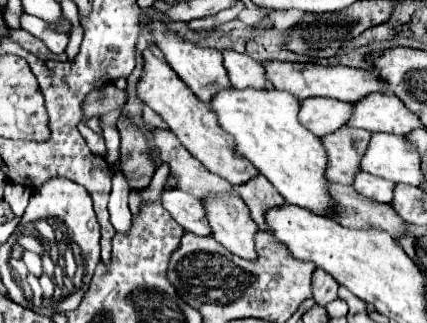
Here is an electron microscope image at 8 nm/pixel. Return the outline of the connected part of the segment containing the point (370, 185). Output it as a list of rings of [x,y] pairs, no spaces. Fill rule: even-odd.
[[[358,173],[356,181],[354,181],[354,189],[358,193],[362,193],[364,197],[370,197],[378,203],[390,203],[394,197],[394,183],[386,181],[382,177],[374,177],[370,173]]]

